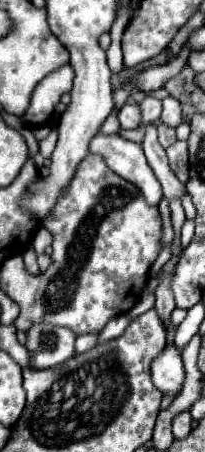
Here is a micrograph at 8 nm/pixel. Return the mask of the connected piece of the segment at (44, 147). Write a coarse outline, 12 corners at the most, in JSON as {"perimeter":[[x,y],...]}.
{"perimeter":[[53,130],[39,142],[39,150],[45,160],[49,160],[55,144],[57,132]]}

